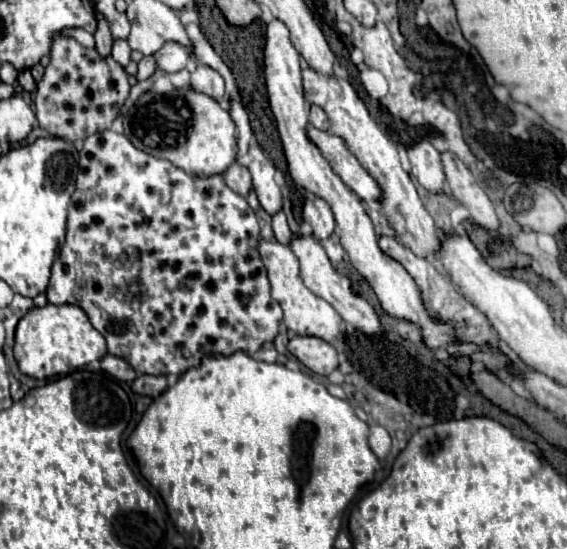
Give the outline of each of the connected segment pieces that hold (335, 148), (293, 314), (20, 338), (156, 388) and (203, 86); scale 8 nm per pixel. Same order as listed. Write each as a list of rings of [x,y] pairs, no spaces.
[[[308,126],[308,136],[320,148],[322,156],[330,162],[332,170],[342,178],[342,182],[352,192],[356,192],[362,200],[368,200],[368,202],[382,200],[382,188],[362,168],[362,164],[356,160],[356,156],[346,146],[344,138],[334,136],[330,132],[324,132],[324,130],[318,130],[314,126]]]
[[[260,240],[258,250],[260,250],[262,262],[266,264],[266,270],[268,270],[268,280],[270,280],[270,286],[272,286],[272,298],[284,310],[286,328],[292,330],[294,334],[316,336],[316,338],[322,338],[326,342],[344,338],[344,332],[340,328],[340,324],[342,324],[340,314],[326,300],[318,298],[316,294],[312,294],[304,286],[304,282],[300,278],[300,264],[298,264],[298,258],[294,256],[294,252],[288,246],[282,246],[276,240]]]
[[[46,304],[42,308],[32,308],[16,328],[14,358],[22,374],[44,380],[54,376],[66,376],[84,364],[100,360],[106,356],[104,336],[90,324],[86,312],[74,304]]]
[[[138,376],[134,380],[134,392],[146,396],[160,396],[166,390],[166,376]]]
[[[198,64],[196,66],[196,70],[192,72],[190,82],[192,82],[192,88],[196,92],[208,94],[208,96],[212,96],[218,102],[224,98],[224,78],[216,70],[206,66],[206,64]]]

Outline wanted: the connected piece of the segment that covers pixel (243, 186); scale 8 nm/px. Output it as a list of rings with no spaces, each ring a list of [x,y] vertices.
[[[234,162],[234,164],[222,174],[222,178],[224,178],[224,182],[226,182],[234,192],[238,192],[238,194],[244,196],[244,198],[246,198],[248,192],[254,188],[248,168],[244,168],[244,166],[238,164],[238,162]]]

